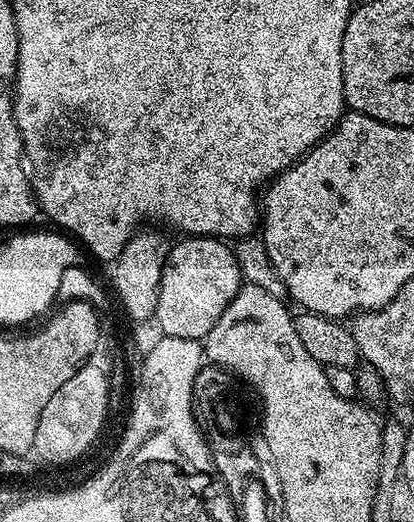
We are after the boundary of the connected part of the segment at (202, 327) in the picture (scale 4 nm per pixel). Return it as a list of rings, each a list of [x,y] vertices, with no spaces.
[[[186,236],[172,246],[163,267],[163,279],[159,287],[159,303],[155,324],[161,328],[160,332],[166,337],[175,339],[191,339],[201,341],[219,323],[223,311],[227,311],[227,303],[241,290],[243,278],[237,266],[237,254],[232,248],[229,249],[224,240],[215,237]]]

